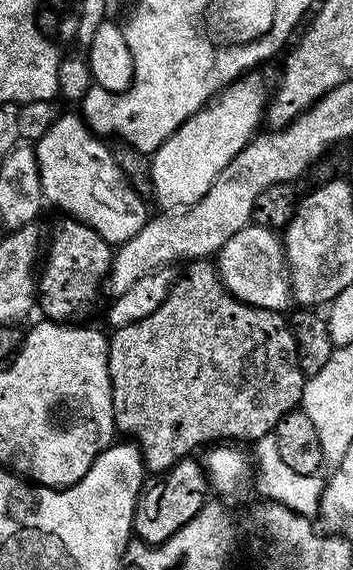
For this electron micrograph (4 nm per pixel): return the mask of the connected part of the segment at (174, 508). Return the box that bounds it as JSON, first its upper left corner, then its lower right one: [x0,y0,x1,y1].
[132,459,210,544]

